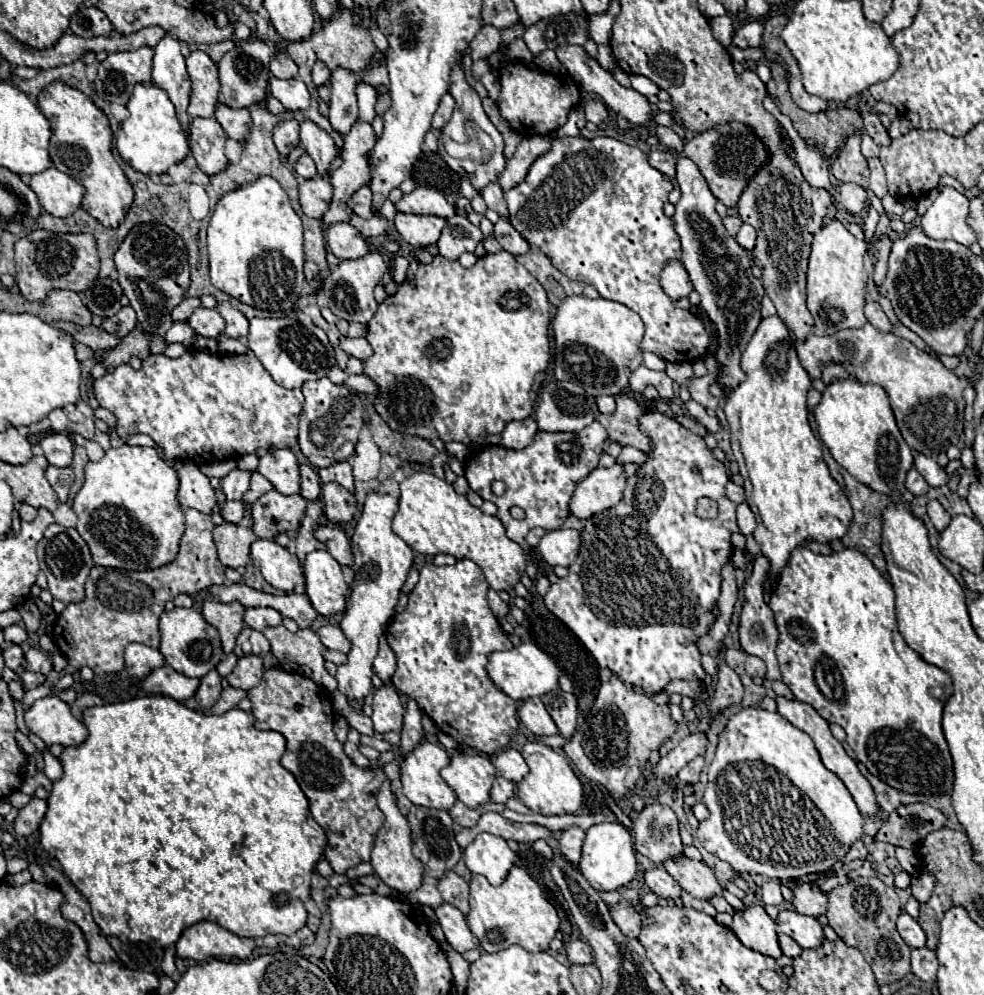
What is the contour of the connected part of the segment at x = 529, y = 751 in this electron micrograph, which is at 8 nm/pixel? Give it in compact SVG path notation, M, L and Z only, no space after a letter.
M526 743L522 747L522 757L526 759L530 773L518 783L518 797L526 807L530 807L534 813L540 815L564 815L564 813L576 813L582 807L584 801L584 789L580 779L574 775L568 759L560 753L556 753L552 747L544 743Z

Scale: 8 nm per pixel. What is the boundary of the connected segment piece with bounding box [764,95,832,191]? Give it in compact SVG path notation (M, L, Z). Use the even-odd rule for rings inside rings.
M767 95L764 99L764 107L784 125L784 129L788 131L792 143L794 143L794 151L796 151L796 165L800 167L804 179L808 181L808 185L816 187L816 189L826 189L830 191L832 189L832 183L830 183L830 171L828 171L828 161L814 149L810 149L804 139L796 133L796 129L792 127L792 121L782 115L776 107L776 103L770 99Z

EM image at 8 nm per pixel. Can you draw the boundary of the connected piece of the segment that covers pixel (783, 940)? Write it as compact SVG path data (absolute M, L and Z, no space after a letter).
M780 933L778 935L780 937L780 947L782 947L782 951L784 951L784 955L788 955L788 957L798 957L800 953L802 953L802 947L792 939L792 937L788 937L788 935L784 935L784 933Z

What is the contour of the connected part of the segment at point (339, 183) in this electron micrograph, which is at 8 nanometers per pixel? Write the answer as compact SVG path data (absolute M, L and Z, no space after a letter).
M356 121L348 133L348 137L344 137L344 147L342 147L342 167L332 171L330 175L330 183L334 187L334 197L332 197L332 203L330 203L330 209L328 213L322 217L322 231L326 231L330 225L334 223L340 223L340 221L350 221L352 217L352 209L348 207L348 199L364 185L370 183L370 163L366 159L366 153L370 149L374 149L374 143L376 143L376 135L374 135L374 129L370 123L364 123L364 121Z

